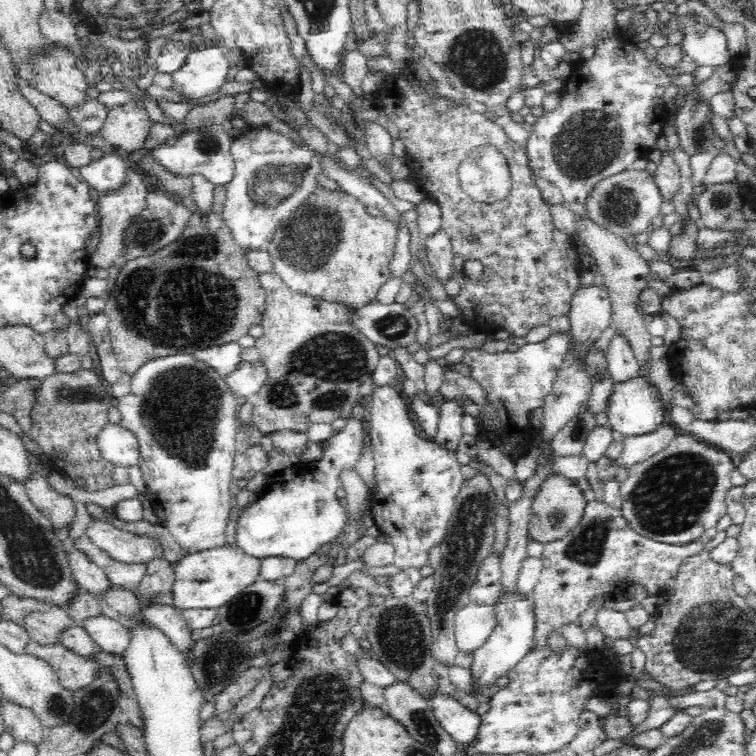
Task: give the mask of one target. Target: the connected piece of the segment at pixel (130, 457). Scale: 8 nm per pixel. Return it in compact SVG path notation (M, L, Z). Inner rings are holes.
M120 424L103 426L97 432L97 445L102 458L114 466L138 465L139 442L133 432Z

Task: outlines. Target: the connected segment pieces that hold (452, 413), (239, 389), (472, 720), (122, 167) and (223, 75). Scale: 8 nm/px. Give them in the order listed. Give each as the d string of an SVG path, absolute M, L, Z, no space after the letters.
M458 400L444 401L440 406L439 421L434 436L430 439L446 450L458 451L459 438L464 434L462 419L466 415L462 402Z
M242 361L232 372L225 374L223 379L234 396L253 400L267 379L267 370L260 361Z
M432 692L425 700L428 701L442 729L454 740L454 743L464 745L472 742L482 722L479 714L466 709L460 702L444 694Z
M106 151L102 158L91 159L76 172L81 181L90 186L95 194L119 187L125 181L126 163L116 153Z
M193 46L184 64L174 74L171 74L173 89L190 98L204 98L204 96L215 93L226 80L232 77L233 72L232 58L225 49L205 47L199 50Z

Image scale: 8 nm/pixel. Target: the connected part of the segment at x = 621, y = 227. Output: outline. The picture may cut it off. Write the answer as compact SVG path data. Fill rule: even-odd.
M630 168L598 182L590 192L585 205L587 216L609 232L623 239L628 236L644 239L653 228L652 221L660 213L662 203L663 197L654 181L654 175L648 173L646 169Z

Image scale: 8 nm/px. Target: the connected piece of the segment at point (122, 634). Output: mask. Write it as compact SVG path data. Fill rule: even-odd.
M96 616L84 620L84 628L102 651L121 655L129 641L128 628L113 618Z

